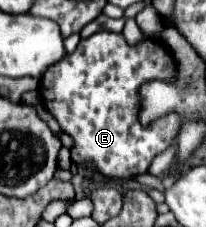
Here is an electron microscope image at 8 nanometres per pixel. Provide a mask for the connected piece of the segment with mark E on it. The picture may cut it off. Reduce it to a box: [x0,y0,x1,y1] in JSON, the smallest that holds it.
[40,30,178,178]

